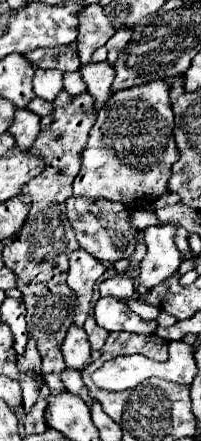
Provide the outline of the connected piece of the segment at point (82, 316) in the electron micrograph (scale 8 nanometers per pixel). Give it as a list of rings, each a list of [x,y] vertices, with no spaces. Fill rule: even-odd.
[[[77,248],[75,252],[71,252],[69,262],[71,262],[71,270],[69,270],[67,284],[77,296],[77,310],[75,310],[73,322],[77,326],[83,326],[83,322],[91,314],[93,286],[105,274],[107,268],[95,256],[85,252],[83,248]]]

